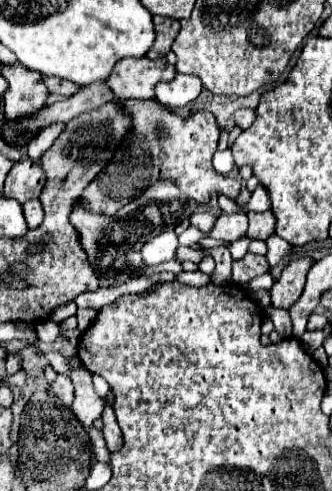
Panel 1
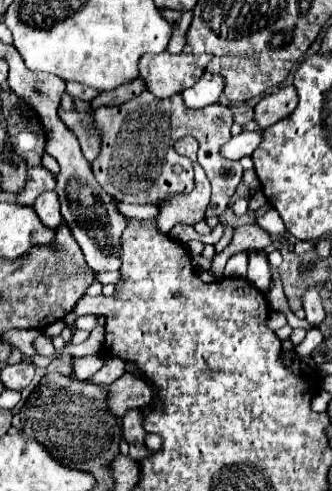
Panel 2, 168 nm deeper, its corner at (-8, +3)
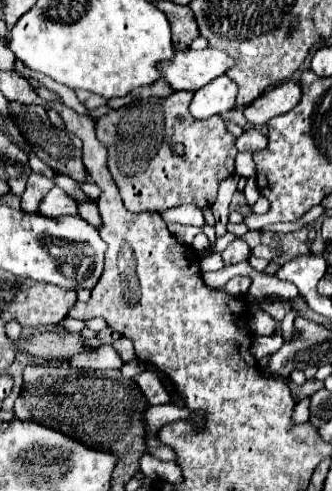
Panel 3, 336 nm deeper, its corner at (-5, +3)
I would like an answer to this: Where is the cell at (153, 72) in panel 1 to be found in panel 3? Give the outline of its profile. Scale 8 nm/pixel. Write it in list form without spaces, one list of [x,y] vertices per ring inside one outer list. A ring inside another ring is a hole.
[[[211,47],[203,51],[177,51],[171,61],[161,63],[163,77],[177,91],[197,91],[223,75],[229,67],[233,67],[233,59],[225,51]]]

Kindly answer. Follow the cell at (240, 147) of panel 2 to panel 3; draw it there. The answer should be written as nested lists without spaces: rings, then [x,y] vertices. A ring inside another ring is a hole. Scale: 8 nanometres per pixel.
[[[249,127],[245,129],[245,133],[237,139],[237,149],[239,151],[249,151],[249,153],[255,153],[255,151],[261,151],[267,147],[267,137],[261,135],[257,129]]]

